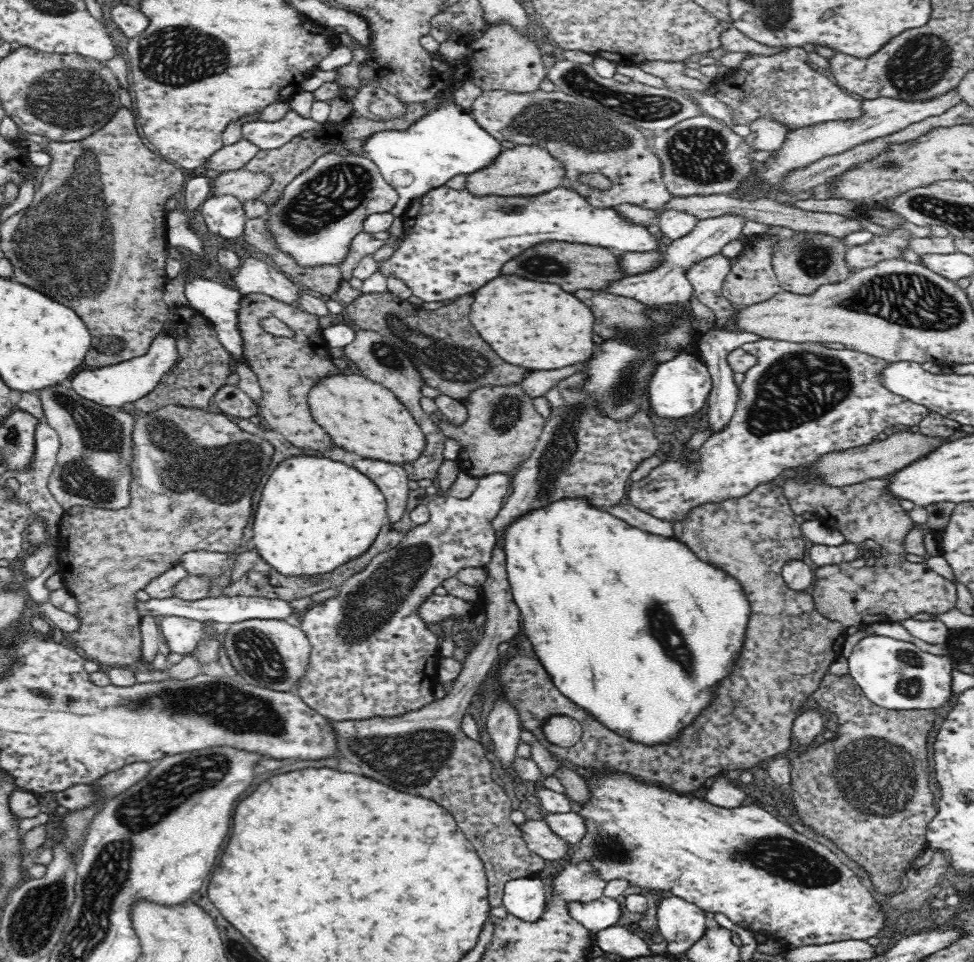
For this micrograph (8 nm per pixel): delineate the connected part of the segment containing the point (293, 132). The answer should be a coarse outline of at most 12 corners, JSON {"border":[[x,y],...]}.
{"border":[[288,110],[278,122],[242,124],[242,136],[260,150],[320,130],[312,118]]}

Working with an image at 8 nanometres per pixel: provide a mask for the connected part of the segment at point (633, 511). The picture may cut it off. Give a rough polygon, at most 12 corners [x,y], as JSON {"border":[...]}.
{"border":[[632,504],[602,508],[644,532],[674,538],[676,524]]}

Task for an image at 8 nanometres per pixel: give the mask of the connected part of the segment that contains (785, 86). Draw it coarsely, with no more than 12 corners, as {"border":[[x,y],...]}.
{"border":[[804,48],[748,54],[710,94],[734,124],[770,118],[788,132],[856,120]]}

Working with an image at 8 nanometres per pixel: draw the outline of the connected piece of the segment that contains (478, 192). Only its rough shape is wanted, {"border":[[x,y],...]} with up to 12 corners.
{"border":[[516,144],[472,172],[474,196],[538,196],[562,186],[564,164]]}

